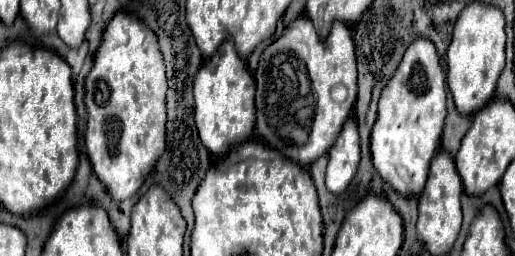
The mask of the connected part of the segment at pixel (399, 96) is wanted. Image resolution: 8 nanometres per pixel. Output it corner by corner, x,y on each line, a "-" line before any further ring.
414,39
400,67
380,93
378,119
372,129
372,163
380,177
400,195
420,195
424,189
430,159
436,153
446,117
446,75
432,41

